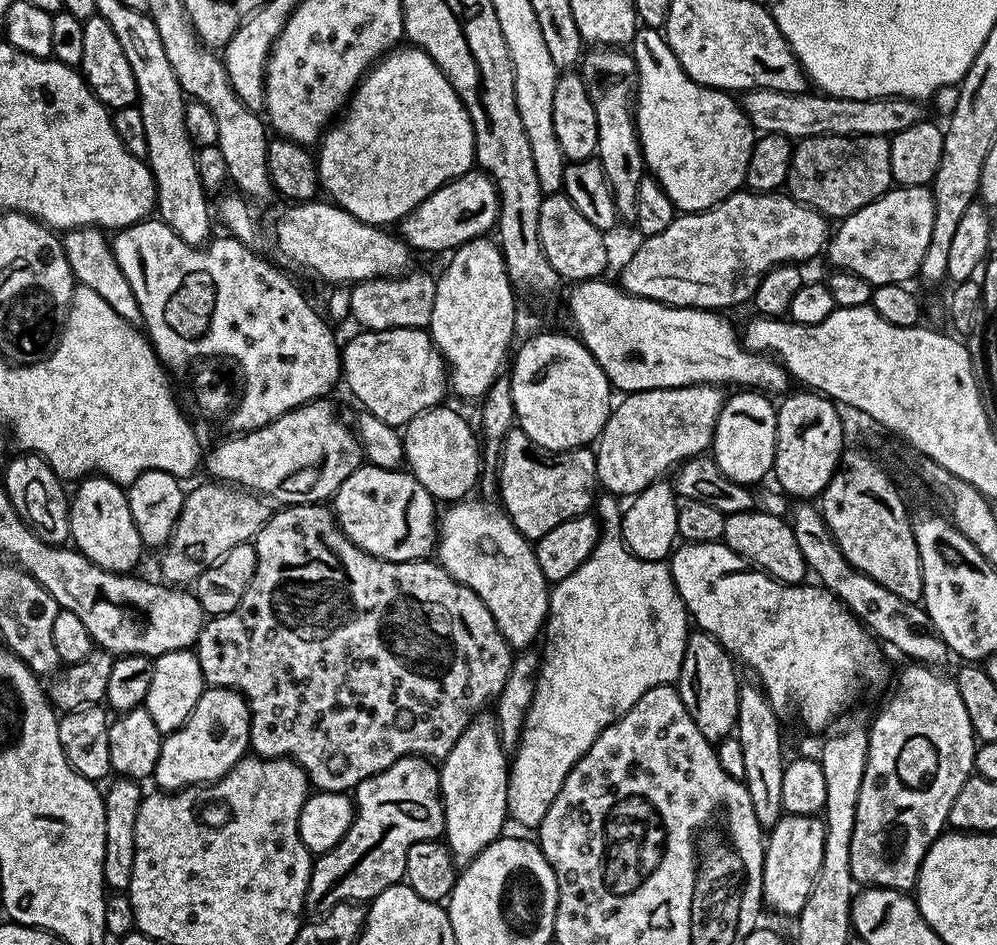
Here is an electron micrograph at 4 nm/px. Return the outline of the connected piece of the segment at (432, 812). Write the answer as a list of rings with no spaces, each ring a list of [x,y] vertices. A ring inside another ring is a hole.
[[[404,756],[386,770],[366,778],[354,789],[354,803],[356,819],[342,842],[315,857],[304,899],[305,913],[327,914],[339,904],[372,901],[382,890],[404,880],[406,854],[410,854],[414,842],[443,837],[440,770],[425,757]]]

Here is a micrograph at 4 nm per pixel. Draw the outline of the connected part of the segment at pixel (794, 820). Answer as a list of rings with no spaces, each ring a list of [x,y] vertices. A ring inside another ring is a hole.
[[[787,814],[781,815],[780,821],[770,829],[766,836],[766,843],[764,846],[764,898],[763,903],[768,904],[776,912],[781,912],[784,916],[792,916],[791,918],[799,917],[802,906],[806,906],[806,898],[810,898],[810,890],[816,881],[818,870],[822,866],[822,850],[826,846],[826,826],[823,819],[819,815],[814,816],[790,816]]]

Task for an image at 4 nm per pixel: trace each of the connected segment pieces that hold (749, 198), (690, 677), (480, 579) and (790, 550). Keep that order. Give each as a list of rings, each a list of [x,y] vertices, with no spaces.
[[[741,190],[733,192],[732,195],[726,197],[720,204],[715,204],[712,208],[707,208],[705,212],[686,212],[677,215],[674,222],[670,222],[670,226],[666,226],[666,230],[662,230],[662,234],[654,234],[653,236],[645,236],[639,242],[640,245],[632,252],[632,257],[628,260],[628,265],[620,272],[619,287],[623,288],[630,296],[638,298],[646,298],[653,300],[659,304],[669,304],[675,308],[706,308],[709,310],[728,310],[731,304],[748,304],[752,296],[758,290],[758,282],[762,282],[765,272],[769,272],[771,268],[777,268],[779,264],[796,264],[800,260],[812,260],[816,255],[825,251],[826,245],[830,239],[829,221],[821,212],[817,212],[815,208],[808,207],[807,204],[801,204],[798,200],[793,200],[791,195],[781,194],[779,191],[774,192],[754,192],[751,190]]]
[[[696,630],[689,635],[678,681],[680,697],[690,710],[690,718],[694,718],[694,726],[713,742],[731,737],[736,731],[741,681],[736,680],[735,667],[733,657],[709,632]]]
[[[472,499],[453,503],[445,512],[443,509],[438,524],[438,563],[482,598],[513,650],[531,649],[548,622],[549,582],[538,566],[535,547],[512,525],[508,513],[495,503]]]
[[[760,511],[725,516],[723,543],[727,544],[730,550],[734,550],[741,561],[749,560],[752,563],[749,565],[767,572],[781,584],[787,586],[801,583],[809,575],[810,569],[798,546],[798,538],[794,538],[791,523],[785,517],[783,520],[780,516],[771,516],[768,512]]]

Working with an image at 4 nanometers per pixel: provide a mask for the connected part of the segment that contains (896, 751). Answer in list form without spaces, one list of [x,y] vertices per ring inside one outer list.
[[[915,662],[905,663],[905,668],[900,672],[900,689],[893,694],[888,700],[888,705],[881,710],[876,716],[876,721],[871,721],[868,729],[868,757],[866,758],[866,774],[862,774],[862,791],[858,794],[858,814],[854,814],[854,838],[850,838],[850,874],[852,875],[853,881],[860,886],[871,886],[873,888],[897,888],[899,892],[908,892],[909,890],[915,889],[916,879],[920,873],[920,867],[922,862],[926,858],[926,854],[930,850],[932,843],[942,835],[945,831],[946,825],[948,824],[948,815],[950,810],[954,806],[954,798],[958,798],[958,790],[962,790],[962,786],[968,781],[968,777],[973,775],[976,766],[976,749],[978,747],[978,741],[974,730],[970,726],[970,714],[966,714],[966,705],[962,702],[962,694],[958,694],[958,686],[956,685],[955,679],[951,675],[939,676],[935,667],[927,664],[918,664]]]

